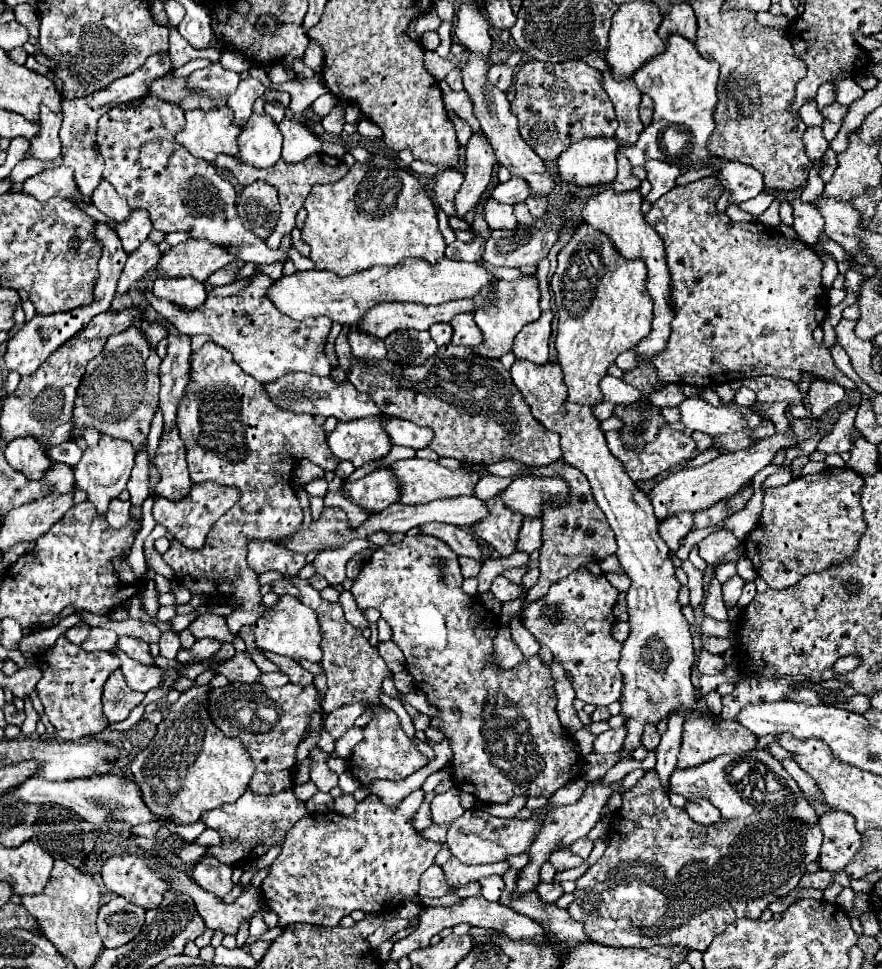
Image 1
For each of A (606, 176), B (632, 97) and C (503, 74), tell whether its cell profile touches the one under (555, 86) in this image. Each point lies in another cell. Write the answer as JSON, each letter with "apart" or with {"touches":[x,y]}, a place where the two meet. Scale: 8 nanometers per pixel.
{"A":{"touches":[582,139]},"B":{"touches":[611,103]},"C":{"touches":[514,76]}}

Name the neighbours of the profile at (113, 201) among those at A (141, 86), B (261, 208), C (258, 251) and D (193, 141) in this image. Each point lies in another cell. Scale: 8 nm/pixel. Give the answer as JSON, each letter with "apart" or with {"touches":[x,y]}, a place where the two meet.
{"A":{"touches":[96,187]},"B":"apart","C":{"touches":[117,192]},"D":"apart"}

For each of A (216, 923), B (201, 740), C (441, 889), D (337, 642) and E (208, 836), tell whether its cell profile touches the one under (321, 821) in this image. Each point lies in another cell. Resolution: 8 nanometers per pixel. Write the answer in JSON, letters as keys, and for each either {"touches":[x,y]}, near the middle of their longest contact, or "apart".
{"A":{"touches":[262,896]},"B":"apart","C":{"touches":[420,877]},"D":"apart","E":"apart"}

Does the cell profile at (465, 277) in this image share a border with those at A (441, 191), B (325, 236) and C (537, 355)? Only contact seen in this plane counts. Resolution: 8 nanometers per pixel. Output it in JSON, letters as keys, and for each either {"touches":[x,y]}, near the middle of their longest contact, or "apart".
{"A":"apart","B":{"touches":[380,266]},"C":"apart"}

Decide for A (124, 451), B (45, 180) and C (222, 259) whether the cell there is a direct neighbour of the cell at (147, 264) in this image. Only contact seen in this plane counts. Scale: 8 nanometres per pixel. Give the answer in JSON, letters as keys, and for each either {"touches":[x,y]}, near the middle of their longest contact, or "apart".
{"A":"apart","B":"apart","C":{"touches":[157,262]}}

